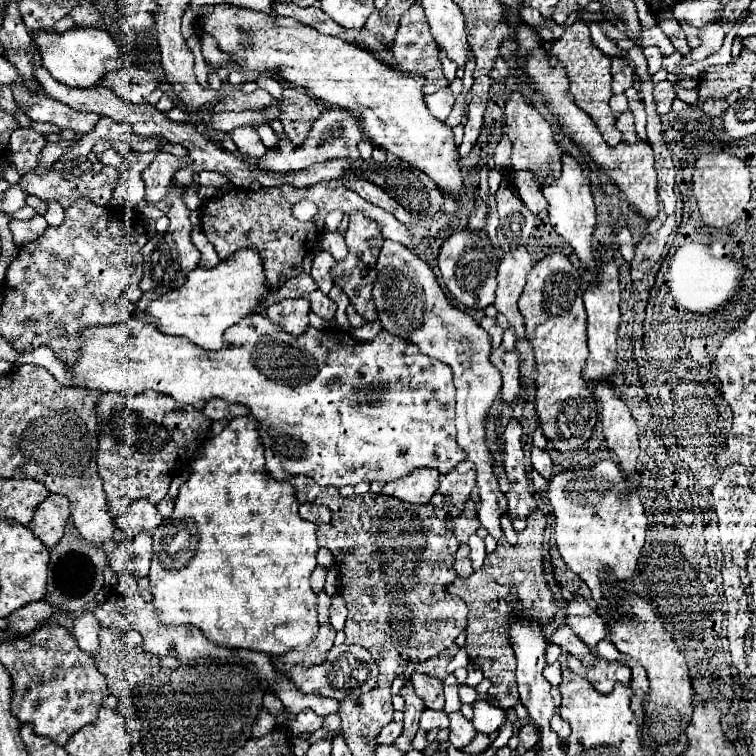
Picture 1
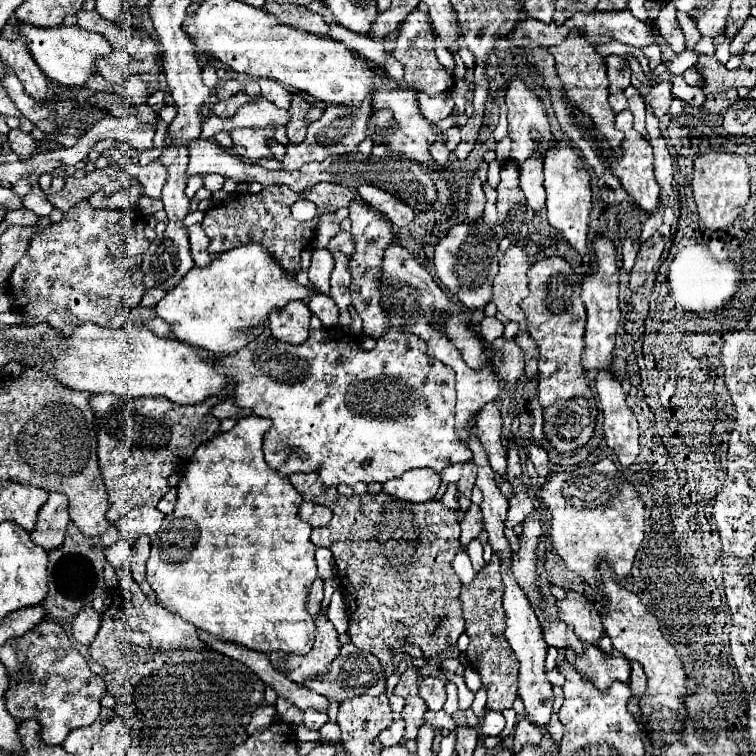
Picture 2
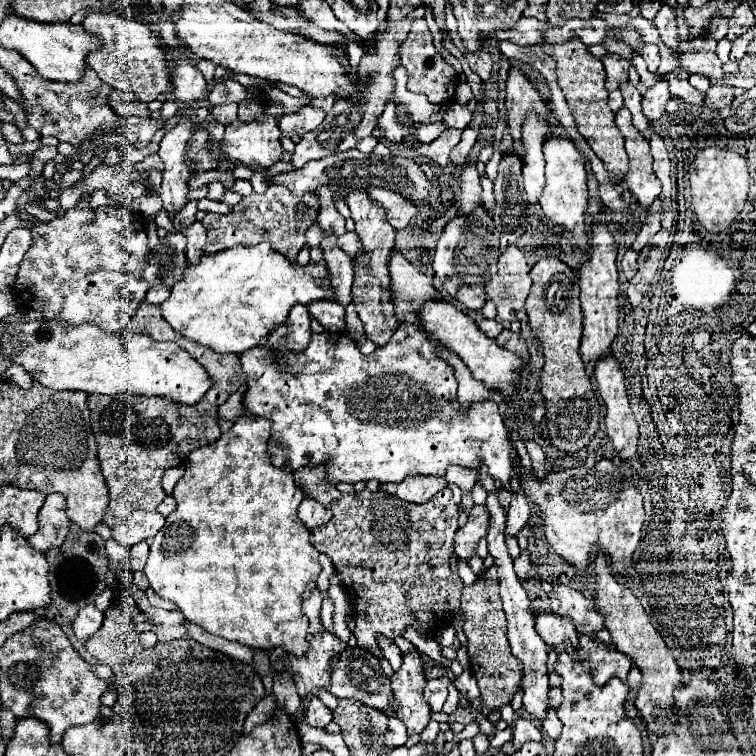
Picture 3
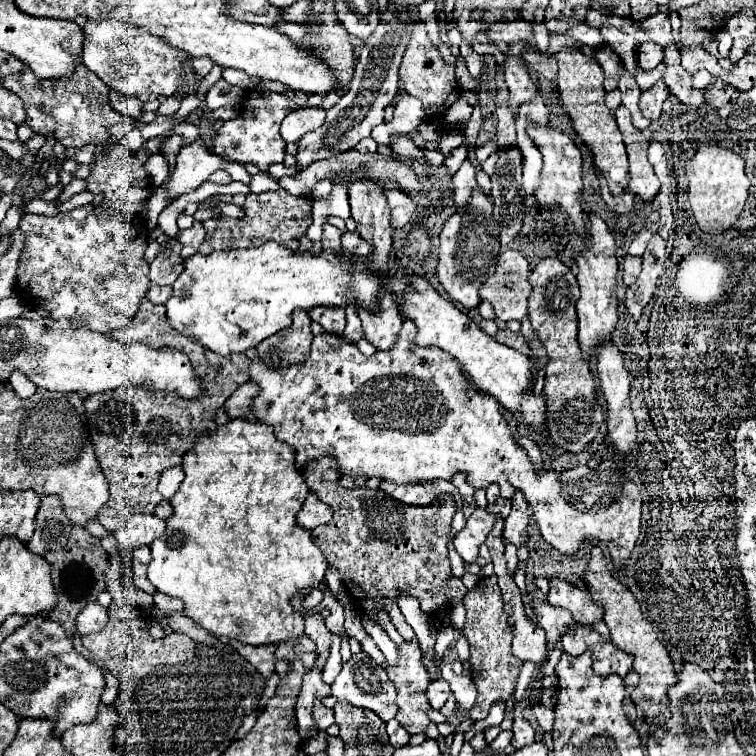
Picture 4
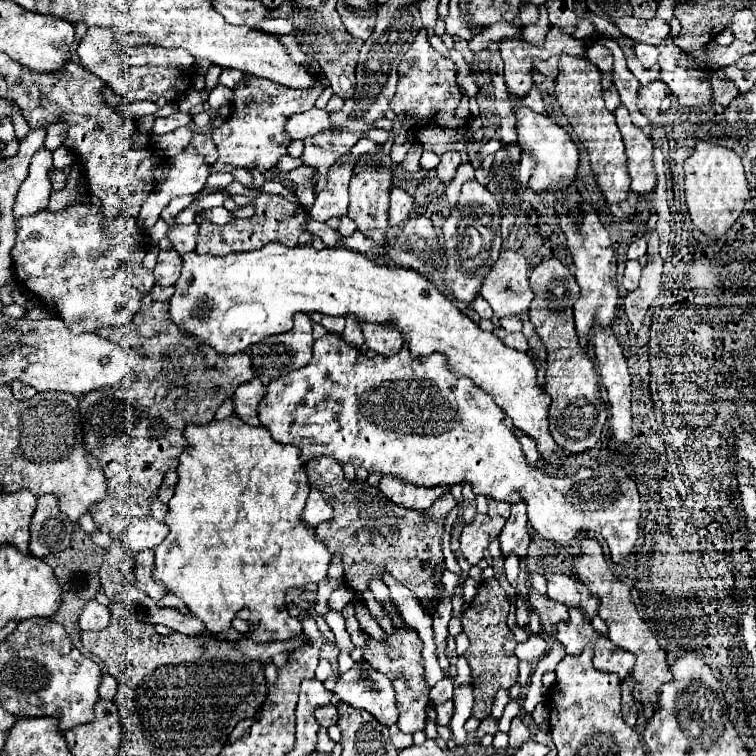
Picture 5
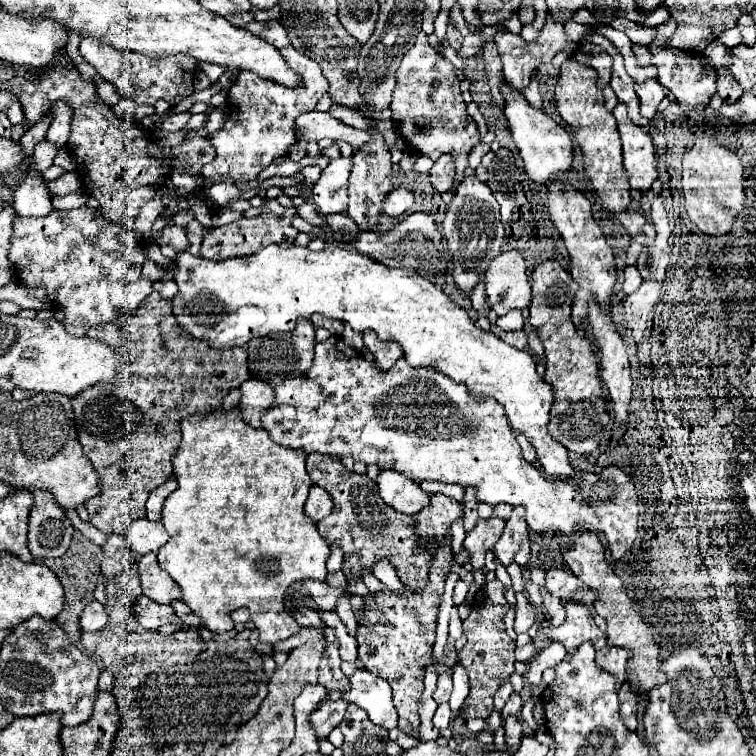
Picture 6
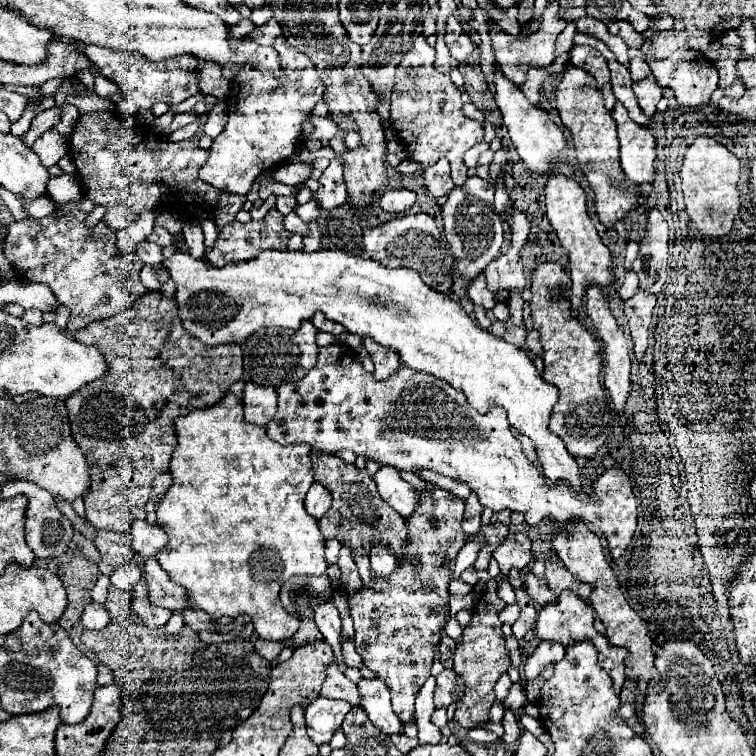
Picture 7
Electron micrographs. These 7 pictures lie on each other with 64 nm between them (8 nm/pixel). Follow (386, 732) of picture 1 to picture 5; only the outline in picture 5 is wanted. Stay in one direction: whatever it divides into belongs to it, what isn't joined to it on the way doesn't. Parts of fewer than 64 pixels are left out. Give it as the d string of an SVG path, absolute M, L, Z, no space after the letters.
M394 724L394 726L390 726L388 730L390 730L392 744L394 744L398 750L402 750L402 748L408 748L408 746L412 744L412 736L410 736L410 734L402 734L402 732L400 732L400 728L398 728L396 724Z

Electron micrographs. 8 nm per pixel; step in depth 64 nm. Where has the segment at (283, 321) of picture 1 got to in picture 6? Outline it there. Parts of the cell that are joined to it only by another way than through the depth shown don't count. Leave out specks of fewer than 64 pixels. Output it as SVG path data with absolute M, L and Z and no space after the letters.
M300 318L300 322L296 324L296 330L288 332L288 334L266 334L266 336L258 336L252 338L246 344L246 352L248 352L248 372L252 378L262 380L270 386L276 386L280 382L284 382L286 378L296 378L302 376L314 360L314 326L310 320Z

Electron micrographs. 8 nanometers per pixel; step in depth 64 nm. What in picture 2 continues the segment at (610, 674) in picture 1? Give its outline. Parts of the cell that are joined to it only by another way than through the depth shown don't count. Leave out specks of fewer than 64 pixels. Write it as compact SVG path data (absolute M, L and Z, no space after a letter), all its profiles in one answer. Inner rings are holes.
M588 644L582 656L574 654L574 651L568 648L566 659L578 672L590 678L590 682L600 690L608 690L608 686L616 680L628 682L630 678L630 660L626 660L620 652L604 654L598 646ZM588 654L590 654L590 662L588 662Z

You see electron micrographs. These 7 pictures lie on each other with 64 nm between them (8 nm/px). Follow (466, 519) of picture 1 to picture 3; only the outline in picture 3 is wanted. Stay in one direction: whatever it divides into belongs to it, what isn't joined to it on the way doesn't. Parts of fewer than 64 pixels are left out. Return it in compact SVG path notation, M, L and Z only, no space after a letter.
M474 506L468 516L468 522L454 536L454 552L462 560L470 560L474 556L478 542L488 534L488 524L490 514L486 506Z

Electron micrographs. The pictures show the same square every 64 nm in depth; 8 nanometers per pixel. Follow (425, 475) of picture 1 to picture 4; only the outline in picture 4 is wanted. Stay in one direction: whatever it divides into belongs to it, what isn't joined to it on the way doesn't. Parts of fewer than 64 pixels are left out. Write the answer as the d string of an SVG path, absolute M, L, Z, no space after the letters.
M382 482L380 488L388 492L392 498L396 498L398 502L410 506L430 506L436 502L438 496L452 494L455 497L457 510L462 509L460 493L452 482L426 482L420 486L398 486L392 482Z

